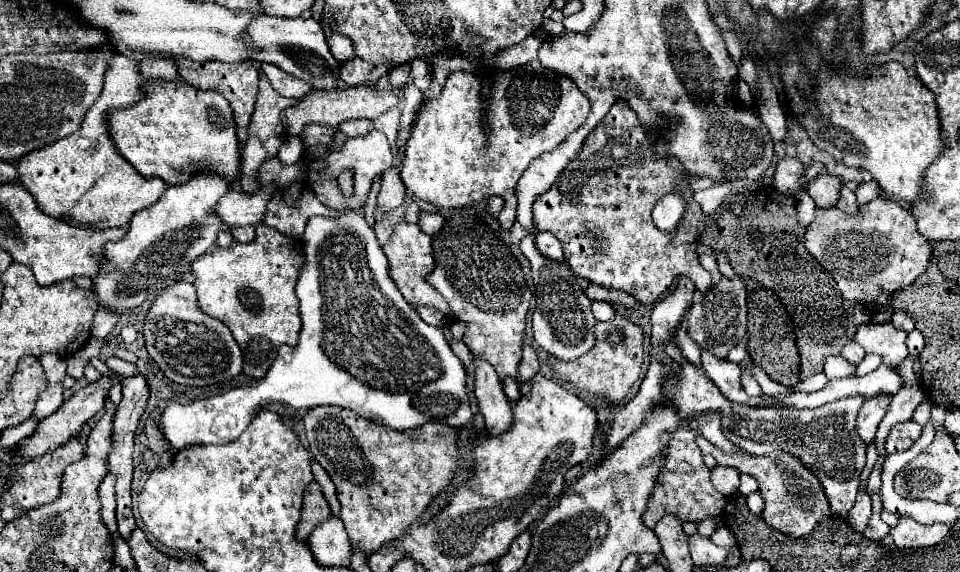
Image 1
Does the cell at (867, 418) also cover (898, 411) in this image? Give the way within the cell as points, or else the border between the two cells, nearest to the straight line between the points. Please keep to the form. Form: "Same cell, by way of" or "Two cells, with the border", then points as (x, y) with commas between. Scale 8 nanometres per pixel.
Two cells, with the border (878, 428), (880, 421), (882, 421), (882, 419), (885, 417), (885, 414), (888, 412), (892, 397)

